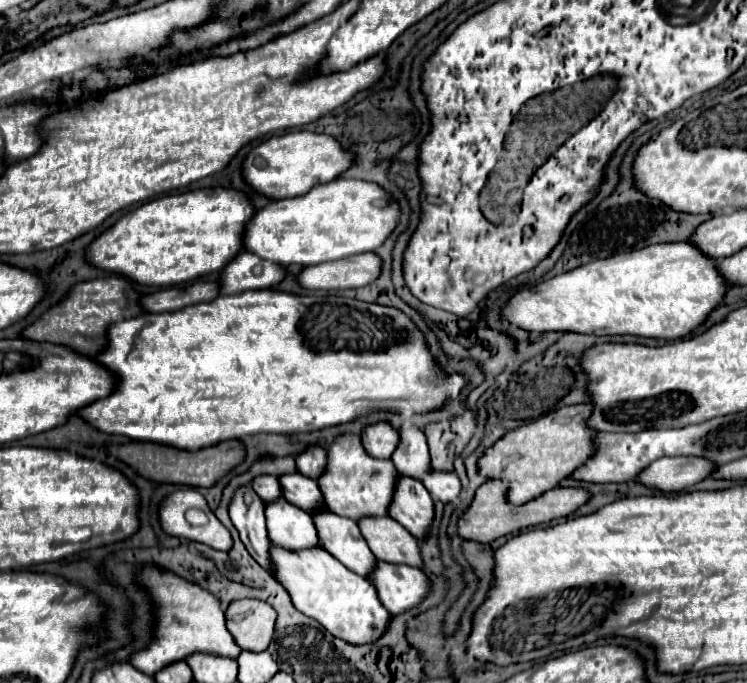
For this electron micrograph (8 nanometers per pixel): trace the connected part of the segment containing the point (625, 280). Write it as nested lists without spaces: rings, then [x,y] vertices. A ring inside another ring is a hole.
[[[686,241],[662,243],[644,249],[636,249],[624,255],[600,259],[568,273],[556,275],[544,283],[512,295],[500,309],[502,321],[516,325],[524,331],[546,333],[582,333],[582,335],[636,335],[646,339],[680,339],[698,327],[706,315],[720,305],[720,299],[730,289],[716,271],[718,261],[710,261],[696,247]]]

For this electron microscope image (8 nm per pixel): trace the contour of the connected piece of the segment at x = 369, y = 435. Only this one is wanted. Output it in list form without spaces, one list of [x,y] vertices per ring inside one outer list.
[[[384,421],[368,425],[360,437],[362,437],[364,449],[378,459],[390,459],[390,455],[398,445],[398,431]]]

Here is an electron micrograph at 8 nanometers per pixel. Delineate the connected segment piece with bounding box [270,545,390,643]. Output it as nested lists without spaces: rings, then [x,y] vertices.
[[[270,547],[272,577],[288,591],[292,605],[304,615],[322,623],[332,635],[348,643],[372,643],[388,625],[390,613],[380,603],[372,583],[354,571],[346,569],[338,559],[328,555],[322,547],[310,547],[304,551],[288,551],[282,547]]]

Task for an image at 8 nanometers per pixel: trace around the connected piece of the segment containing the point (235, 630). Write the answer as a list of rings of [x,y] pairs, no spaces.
[[[240,599],[232,601],[226,615],[226,627],[232,633],[234,641],[242,651],[266,651],[274,635],[276,611],[264,601],[258,599]]]

